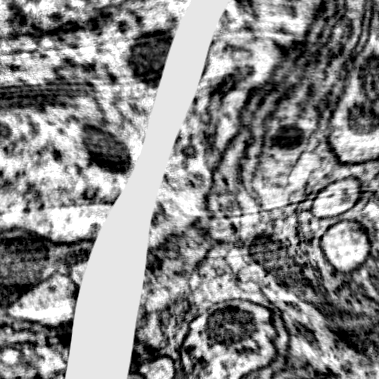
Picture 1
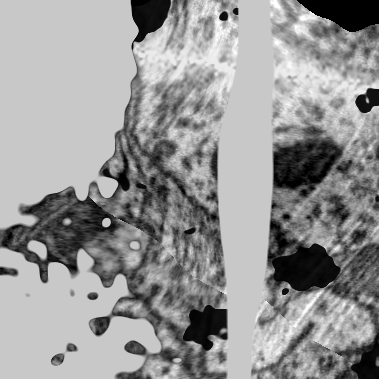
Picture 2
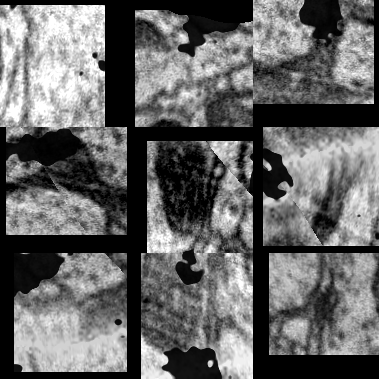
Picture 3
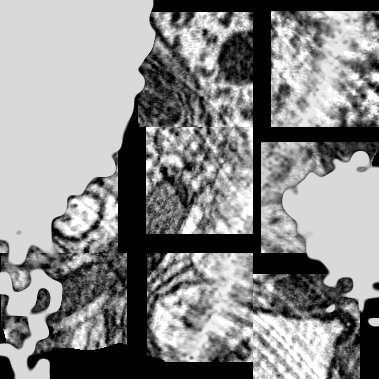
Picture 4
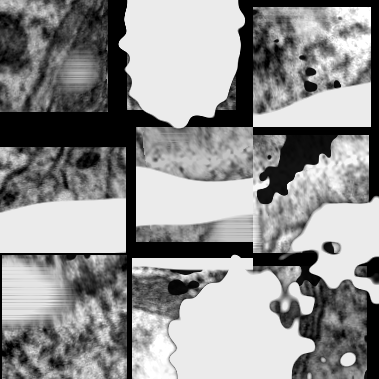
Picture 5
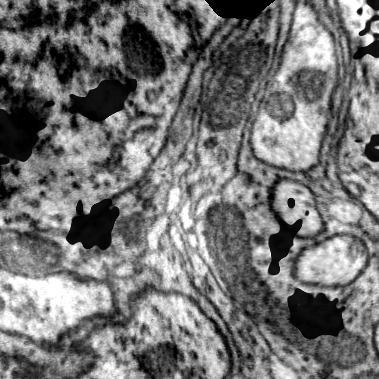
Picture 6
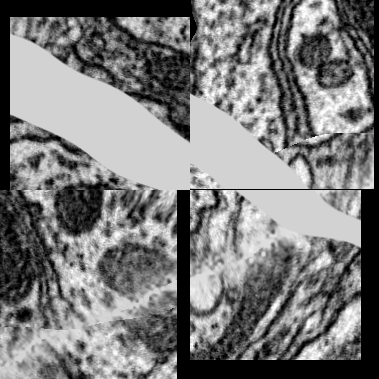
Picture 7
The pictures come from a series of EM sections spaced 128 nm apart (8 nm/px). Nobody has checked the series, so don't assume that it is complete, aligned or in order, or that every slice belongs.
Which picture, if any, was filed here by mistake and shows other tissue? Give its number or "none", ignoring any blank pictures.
3

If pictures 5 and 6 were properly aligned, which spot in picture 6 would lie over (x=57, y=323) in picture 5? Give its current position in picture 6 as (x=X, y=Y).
(x=73, y=31)

